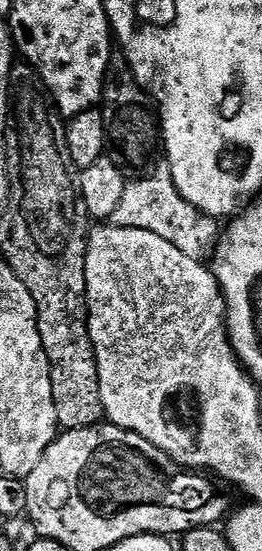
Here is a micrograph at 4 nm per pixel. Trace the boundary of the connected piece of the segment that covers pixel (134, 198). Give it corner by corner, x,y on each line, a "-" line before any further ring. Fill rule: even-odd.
171,179
152,182
129,180
124,186
122,203
118,203
111,220
122,227
154,231
156,235
162,235
162,239
166,239
168,243
174,243
174,247
186,251
186,255
201,259
207,258
211,249
211,253
213,252
222,233
221,222
193,207
176,189
176,184

